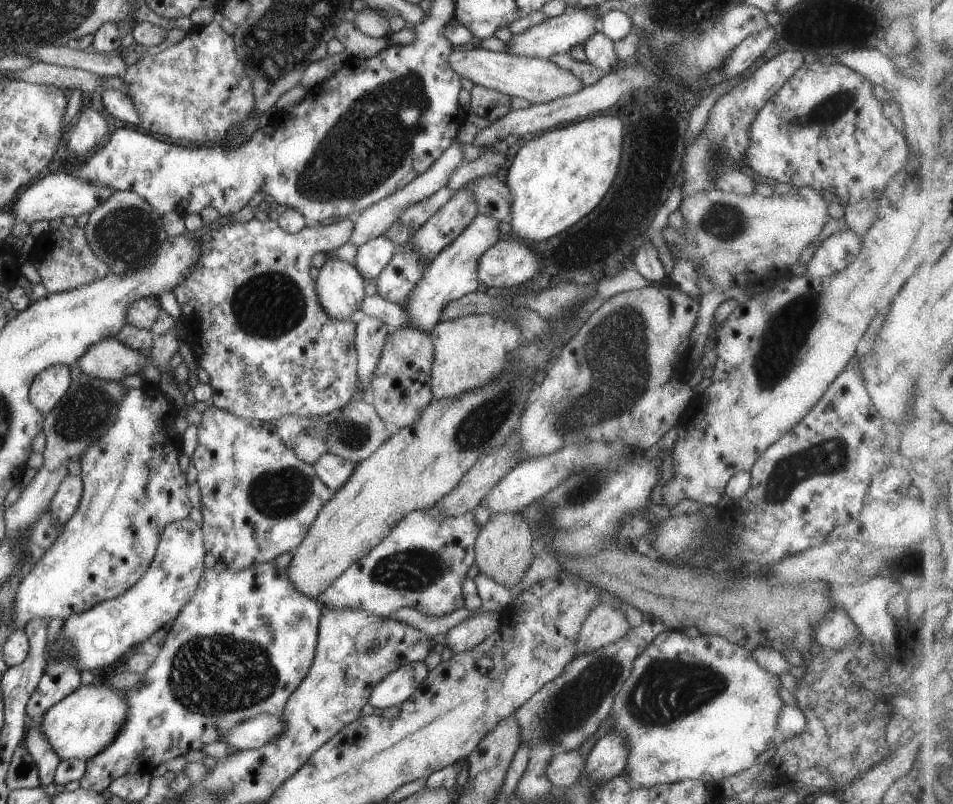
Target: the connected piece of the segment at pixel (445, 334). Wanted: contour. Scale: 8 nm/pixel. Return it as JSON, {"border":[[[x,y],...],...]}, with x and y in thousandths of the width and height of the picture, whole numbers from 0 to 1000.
{"border":[[[489,392],[461,399],[450,418],[454,428],[454,449],[450,465],[453,498],[477,495],[490,485],[498,485],[524,470],[532,450],[532,438],[545,433],[548,418],[534,393]]]}

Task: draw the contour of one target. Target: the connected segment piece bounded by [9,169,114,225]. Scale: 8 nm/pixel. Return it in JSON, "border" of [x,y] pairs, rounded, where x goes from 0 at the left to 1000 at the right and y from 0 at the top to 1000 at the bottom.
{"border":[[[63,210],[58,216],[49,216],[39,226],[35,226],[33,231],[28,231],[28,236],[20,241],[20,246],[16,249],[9,262],[14,266],[16,277],[27,276],[29,280],[43,274],[52,275],[69,269],[82,270],[98,262],[119,240],[114,231],[100,231]]]}

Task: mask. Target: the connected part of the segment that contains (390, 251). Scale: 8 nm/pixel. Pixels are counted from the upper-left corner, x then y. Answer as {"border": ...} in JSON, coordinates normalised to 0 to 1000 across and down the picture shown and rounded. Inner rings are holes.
{"border":[[[397,292],[375,307],[371,332],[382,350],[393,348],[416,311],[408,296]]]}

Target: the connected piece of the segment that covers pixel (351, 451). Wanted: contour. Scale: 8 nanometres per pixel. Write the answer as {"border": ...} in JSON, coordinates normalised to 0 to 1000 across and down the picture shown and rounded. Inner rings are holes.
{"border":[[[387,496],[370,498],[355,511],[356,517],[349,520],[344,527],[341,552],[343,552],[344,563],[356,567],[359,572],[366,572],[370,576],[382,572],[411,540],[412,535],[398,521]]]}

